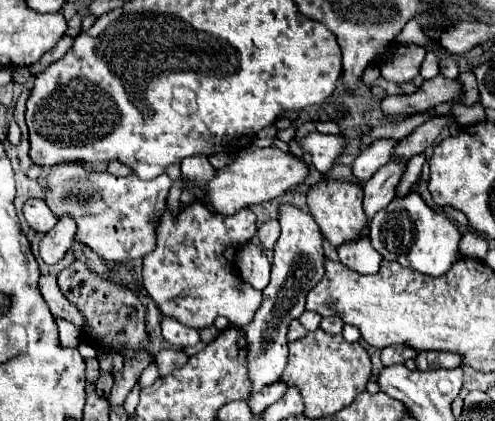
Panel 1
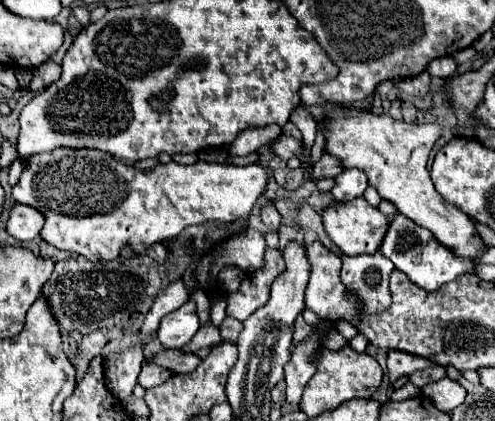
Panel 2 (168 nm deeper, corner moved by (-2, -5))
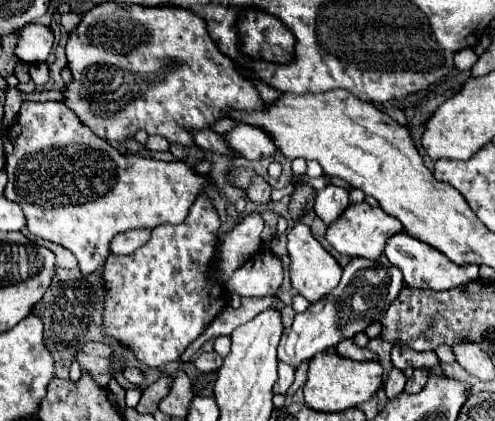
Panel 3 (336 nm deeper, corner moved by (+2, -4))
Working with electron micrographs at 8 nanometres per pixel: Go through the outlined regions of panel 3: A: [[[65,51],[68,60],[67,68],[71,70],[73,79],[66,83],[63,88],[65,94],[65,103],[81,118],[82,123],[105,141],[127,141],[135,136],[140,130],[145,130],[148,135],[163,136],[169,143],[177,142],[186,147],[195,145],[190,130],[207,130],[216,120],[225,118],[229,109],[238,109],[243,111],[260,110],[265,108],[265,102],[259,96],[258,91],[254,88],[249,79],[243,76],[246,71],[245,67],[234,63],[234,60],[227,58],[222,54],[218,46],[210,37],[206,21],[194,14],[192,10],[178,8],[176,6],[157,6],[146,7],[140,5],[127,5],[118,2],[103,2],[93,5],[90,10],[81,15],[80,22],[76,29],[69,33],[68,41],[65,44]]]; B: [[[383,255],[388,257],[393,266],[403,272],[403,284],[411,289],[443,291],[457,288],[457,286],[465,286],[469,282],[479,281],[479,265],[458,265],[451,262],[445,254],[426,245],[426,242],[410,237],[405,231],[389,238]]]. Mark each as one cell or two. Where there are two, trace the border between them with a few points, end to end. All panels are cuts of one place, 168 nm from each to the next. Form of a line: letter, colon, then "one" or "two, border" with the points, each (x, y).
A: one
B: one

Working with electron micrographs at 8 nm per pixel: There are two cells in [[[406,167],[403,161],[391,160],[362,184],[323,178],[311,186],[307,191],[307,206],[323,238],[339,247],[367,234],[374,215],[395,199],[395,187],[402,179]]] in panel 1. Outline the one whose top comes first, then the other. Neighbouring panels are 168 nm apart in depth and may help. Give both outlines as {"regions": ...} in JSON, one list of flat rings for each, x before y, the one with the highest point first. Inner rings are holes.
{"regions":[[[391,160,377,170,367,182,362,183,363,208,368,221,371,222,378,211,395,199,395,187,402,179,406,167,403,161]],[[323,178,307,191,309,213,322,232,323,238,335,247,356,241,370,230,370,221,363,208,362,184]]]}

